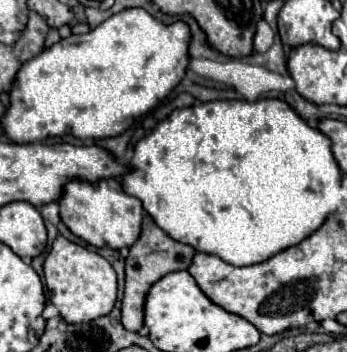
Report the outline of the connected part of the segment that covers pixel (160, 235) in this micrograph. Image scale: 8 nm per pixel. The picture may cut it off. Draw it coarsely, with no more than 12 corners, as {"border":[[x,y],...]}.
{"border":[[144,214],[126,258],[122,324],[144,326],[148,288],[186,270],[196,250]]}

